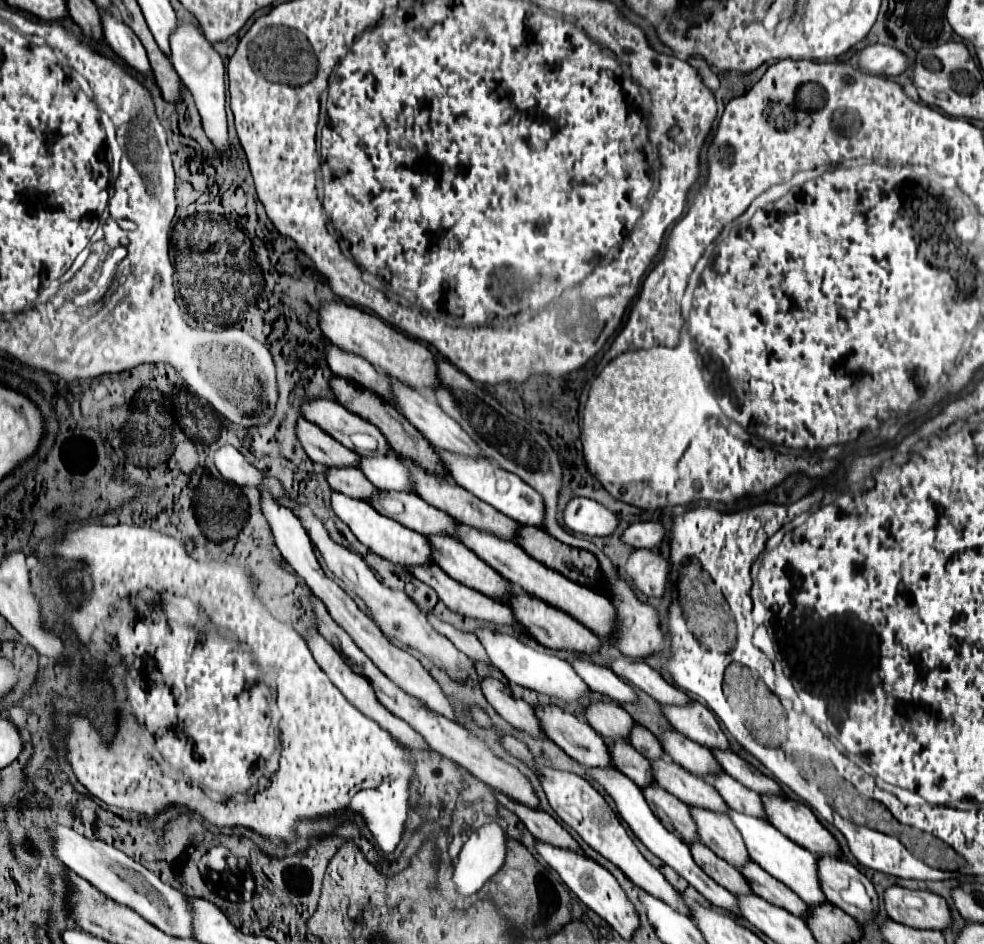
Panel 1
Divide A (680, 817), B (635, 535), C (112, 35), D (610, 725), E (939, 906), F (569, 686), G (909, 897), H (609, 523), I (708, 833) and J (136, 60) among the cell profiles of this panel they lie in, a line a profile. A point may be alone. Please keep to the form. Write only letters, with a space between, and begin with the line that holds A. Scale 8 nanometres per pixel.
A
B
C J
D
E G
F
H
I

